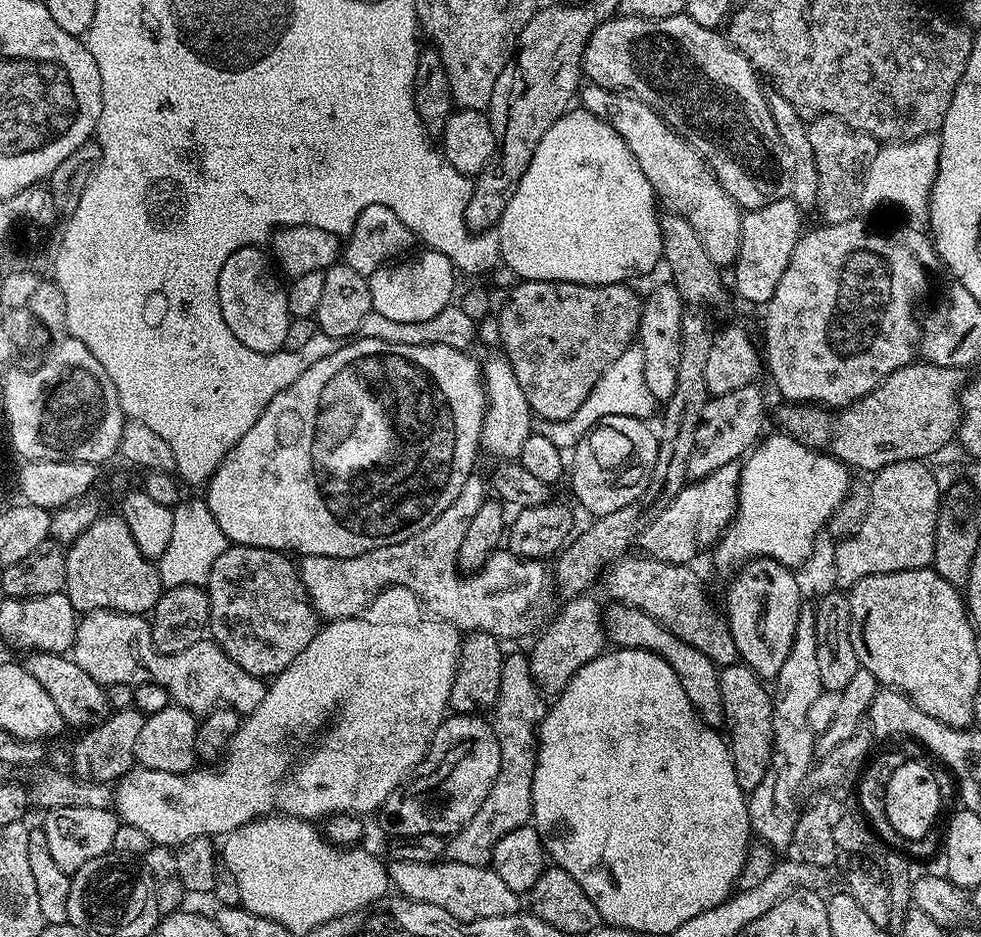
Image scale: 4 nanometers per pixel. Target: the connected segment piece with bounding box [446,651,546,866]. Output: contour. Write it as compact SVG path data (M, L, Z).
M509 651L504 658L502 682L490 715L490 723L500 747L498 778L494 786L490 786L490 794L486 794L486 802L482 802L478 814L474 814L474 818L470 818L462 830L452 833L446 844L447 859L462 862L466 866L491 865L496 843L510 834L510 830L518 830L531 821L538 725L543 722L546 711L544 699L545 693L532 676L528 656Z

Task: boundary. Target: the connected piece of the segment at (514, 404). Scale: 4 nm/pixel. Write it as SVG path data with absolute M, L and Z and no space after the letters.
M507 355L492 356L482 364L482 379L484 381L484 394L486 403L484 405L484 421L482 422L482 434L480 442L485 453L489 452L500 462L512 462L517 459L526 443L526 438L533 435L534 413L522 386L518 386L518 378Z

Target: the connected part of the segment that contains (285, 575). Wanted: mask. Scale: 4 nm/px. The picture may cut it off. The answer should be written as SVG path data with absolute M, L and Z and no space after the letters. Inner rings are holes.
M232 544L225 547L224 553L214 562L208 575L206 585L208 601L210 602L210 629L211 639L216 645L246 670L246 674L254 674L261 678L277 676L310 642L318 631L318 613L308 599L308 591L300 577L297 561L291 555L275 552L269 548Z

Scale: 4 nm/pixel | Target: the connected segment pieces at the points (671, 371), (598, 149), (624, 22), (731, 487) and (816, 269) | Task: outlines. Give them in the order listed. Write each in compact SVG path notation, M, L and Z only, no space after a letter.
M671 282L660 284L642 300L640 310L640 331L638 347L642 350L642 374L646 377L646 386L657 402L667 402L678 386L678 358L682 358L682 318L686 305Z
M583 110L565 112L546 134L542 134L542 142L538 142L538 150L534 150L534 158L530 158L530 166L526 174L522 174L522 182L518 182L518 190L514 190L514 198L510 198L510 206L502 214L498 225L500 238L500 259L503 267L516 272L520 280L565 280L575 284L622 284L632 282L635 276L644 276L661 263L664 255L664 239L660 233L658 215L658 197L653 192L646 174L642 174L642 166L638 166L638 158L630 154L630 146L622 142L620 135L602 118Z
M620 14L601 22L594 34L590 34L584 48L582 72L591 83L636 96L653 108L690 147L698 150L700 157L712 167L722 190L726 190L741 209L770 206L770 202L791 197L792 160L782 138L778 138L768 109L768 96L760 89L761 77L752 63L728 42L727 35L717 29L698 26L694 18L683 14L657 20Z
M739 463L727 464L706 478L685 484L678 498L674 498L674 502L670 502L670 506L666 506L666 510L662 510L662 514L658 514L646 530L642 530L639 551L653 560L671 564L692 564L699 552L707 548L709 551L736 515L736 503L740 497L740 469Z
M857 218L855 220L847 220L846 222L838 222L837 224L826 224L821 223L820 228L816 228L813 232L805 231L801 235L800 241L794 246L794 254L790 254L790 266L786 266L786 271L782 273L782 279L778 281L778 290L774 290L774 298L770 298L766 307L763 309L764 312L764 344L762 340L762 352L766 357L766 372L772 375L772 380L776 383L776 388L778 391L784 395L783 399L785 401L791 402L793 404L814 404L817 406L823 406L829 410L839 410L842 408L847 408L849 404L853 404L856 400L860 400L866 394L870 394L875 388L880 385L880 383L885 380L890 374L894 374L894 370L902 370L902 366L913 363L917 359L918 349L920 346L920 334L922 331L921 321L916 320L916 299L923 294L928 288L928 272L924 269L924 260L920 257L920 252L918 249L912 245L912 236L908 232L879 232L876 228L871 228L863 218Z

